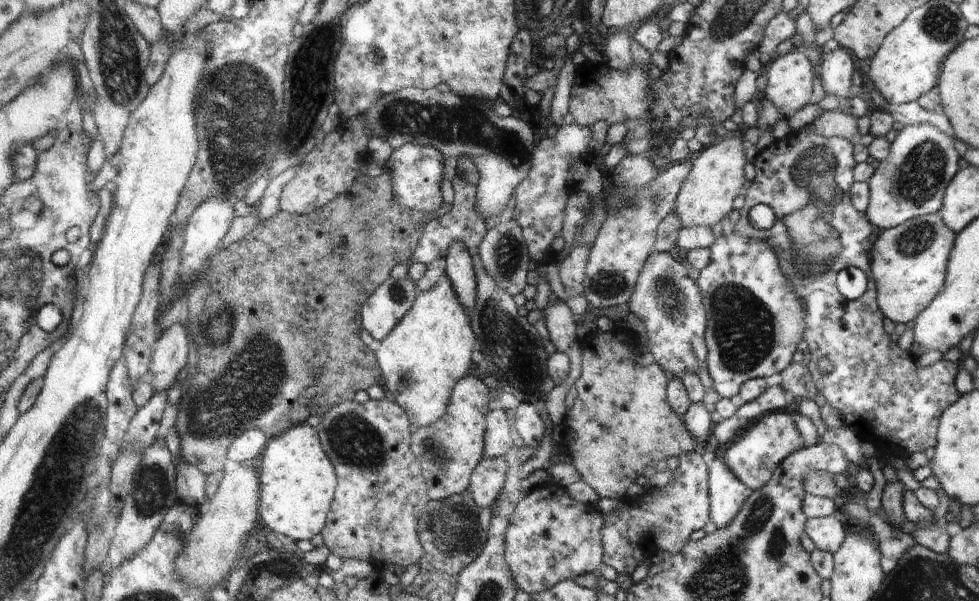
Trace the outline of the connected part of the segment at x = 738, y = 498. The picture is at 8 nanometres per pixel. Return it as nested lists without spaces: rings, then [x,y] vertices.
[[[717,456],[709,464],[709,500],[711,500],[711,518],[717,528],[727,526],[737,512],[743,508],[745,500],[751,496],[751,488],[747,488]]]

